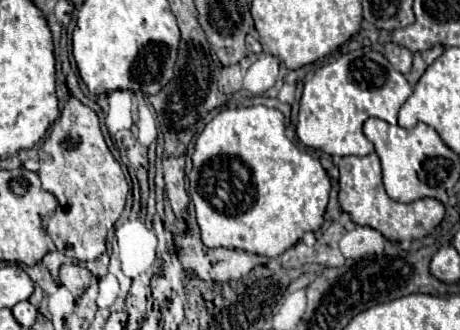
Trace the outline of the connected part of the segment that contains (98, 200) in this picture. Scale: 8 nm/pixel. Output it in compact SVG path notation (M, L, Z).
M73 94L39 148L39 164L43 190L51 192L59 202L57 212L47 226L57 250L83 262L99 258L105 252L107 232L113 228L125 208L129 184L121 164L113 158L105 144L99 116Z

